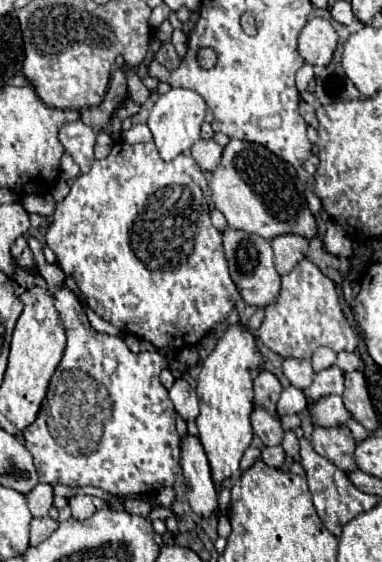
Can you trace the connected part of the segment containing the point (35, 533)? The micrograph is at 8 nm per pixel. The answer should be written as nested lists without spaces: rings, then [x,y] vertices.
[[[50,516],[34,518],[30,528],[32,528],[32,532],[30,532],[30,546],[38,546],[38,542],[44,542],[58,528],[58,522],[52,520]]]

